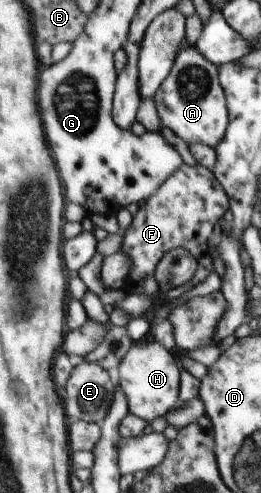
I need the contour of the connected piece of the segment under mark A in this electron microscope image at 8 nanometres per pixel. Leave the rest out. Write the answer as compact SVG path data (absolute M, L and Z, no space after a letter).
M194 46L180 50L168 77L153 95L160 123L187 145L208 144L211 148L222 139L227 126L225 95L218 81L216 65L210 63Z

